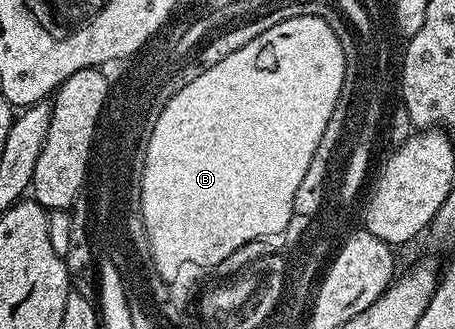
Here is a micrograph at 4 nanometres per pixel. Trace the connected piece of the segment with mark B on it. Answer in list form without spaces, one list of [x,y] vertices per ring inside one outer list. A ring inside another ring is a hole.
[[[314,16],[294,17],[264,30],[259,37],[252,38],[248,46],[240,46],[236,54],[228,54],[224,62],[216,62],[216,66],[204,70],[204,74],[192,78],[192,82],[188,82],[188,86],[181,88],[168,102],[168,106],[164,106],[160,118],[156,118],[156,130],[152,130],[152,142],[148,142],[148,158],[144,162],[142,175],[143,222],[147,237],[150,239],[153,271],[162,280],[172,282],[177,278],[178,271],[180,276],[183,270],[191,266],[198,270],[214,270],[218,263],[228,258],[234,250],[239,250],[245,243],[265,240],[278,232],[286,231],[290,218],[294,215],[296,186],[300,186],[300,178],[304,178],[316,154],[321,135],[324,134],[328,120],[341,96],[345,68],[346,55],[328,22],[324,18]]]

